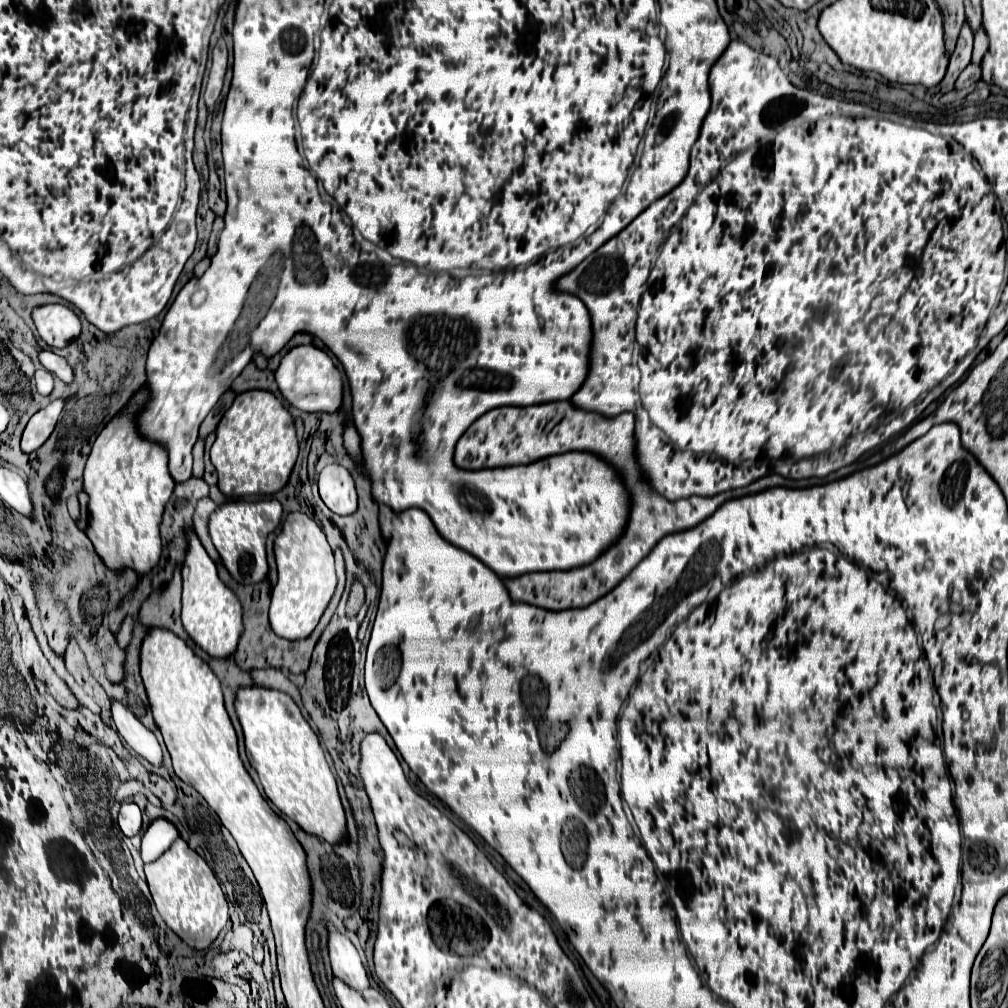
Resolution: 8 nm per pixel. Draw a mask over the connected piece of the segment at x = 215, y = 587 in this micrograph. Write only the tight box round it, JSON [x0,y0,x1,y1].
[182,532,242,658]

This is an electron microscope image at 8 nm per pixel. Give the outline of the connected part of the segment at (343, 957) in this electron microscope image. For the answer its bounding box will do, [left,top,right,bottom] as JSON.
[328,924,370,990]

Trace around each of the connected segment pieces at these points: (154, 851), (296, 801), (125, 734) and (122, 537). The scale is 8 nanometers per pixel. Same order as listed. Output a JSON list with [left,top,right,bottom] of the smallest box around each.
[[140,818,178,864],[236,686,346,844],[110,700,162,766],[84,386,174,576]]

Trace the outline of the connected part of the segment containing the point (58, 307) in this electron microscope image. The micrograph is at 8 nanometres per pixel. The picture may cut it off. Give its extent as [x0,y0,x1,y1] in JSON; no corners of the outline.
[32,303,82,348]

